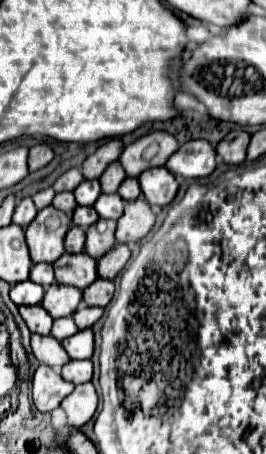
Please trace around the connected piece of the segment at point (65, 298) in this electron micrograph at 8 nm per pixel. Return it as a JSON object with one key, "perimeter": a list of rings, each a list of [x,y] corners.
{"perimeter":[[[53,282],[47,288],[47,292],[41,300],[41,306],[51,314],[51,318],[63,318],[63,316],[71,316],[77,310],[79,302],[81,302],[79,288]]]}

